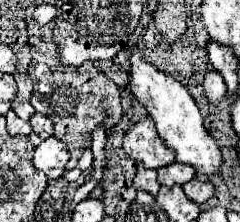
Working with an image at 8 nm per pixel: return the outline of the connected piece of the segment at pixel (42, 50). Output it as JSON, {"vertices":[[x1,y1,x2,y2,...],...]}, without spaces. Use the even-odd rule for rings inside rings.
{"vertices":[[33,21,33,31,31,31,31,39,29,39,29,49,33,49,31,53,31,63,29,63,29,77,33,81,33,95,31,95,31,105,37,113,43,113,47,117,51,117,53,121,53,137,67,143,67,151,71,155,69,163,67,163,67,169,73,169,77,167,77,161,81,157,81,151,85,145,91,143,91,131,105,119,105,115,109,115,109,111,105,111,101,107,101,101,105,101,107,105,117,105,117,111,123,115,123,109,121,109,121,97,119,97,119,87,95,65,95,63,85,63,81,65,79,69,59,69,59,55,57,55,57,49,55,49,55,43,53,43,53,27,51,25,45,25,47,27,47,33,49,35,35,35,35,31,39,31,41,27]]}

